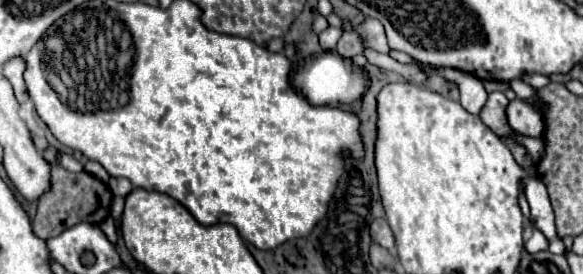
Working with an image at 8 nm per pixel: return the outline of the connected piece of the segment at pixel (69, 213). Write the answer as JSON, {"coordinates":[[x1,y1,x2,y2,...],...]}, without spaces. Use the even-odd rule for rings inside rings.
{"coordinates":[[51,165,51,187,37,201,37,215,33,219,33,231,41,239,51,239,83,221,101,223,109,215,111,197,113,195,109,191,109,187,103,181,99,181,97,177,89,175,87,171,71,173,59,165]]}

